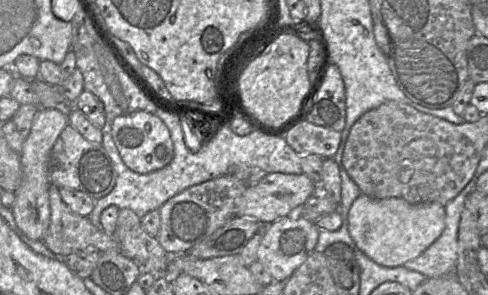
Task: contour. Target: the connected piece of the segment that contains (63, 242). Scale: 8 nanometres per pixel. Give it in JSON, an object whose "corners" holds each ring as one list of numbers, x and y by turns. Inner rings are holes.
{"corners":[[53,184,49,186,49,205,50,225,41,241,58,257,65,257,85,248,96,248,100,252,119,250,116,237,105,233,101,227,93,225,88,217,74,213,63,202,59,188]]}

